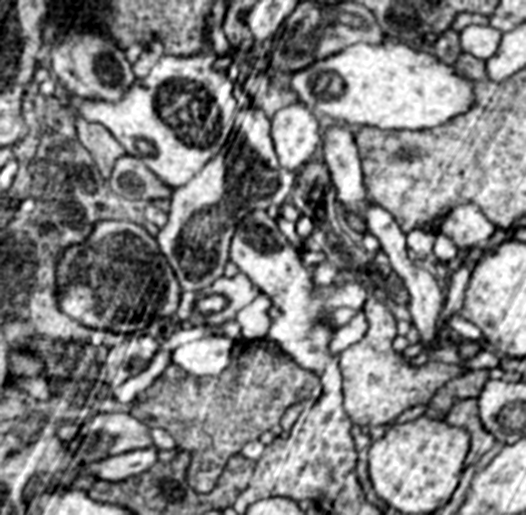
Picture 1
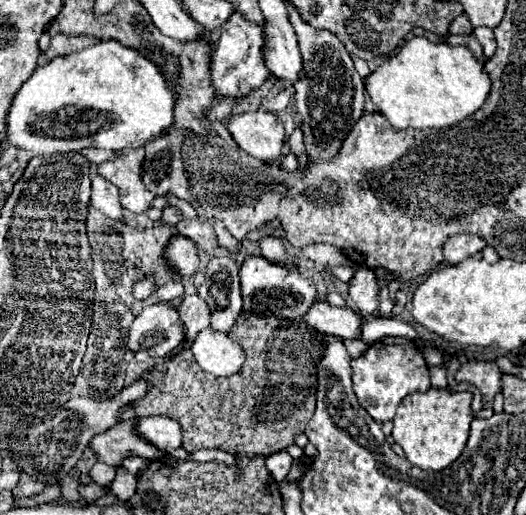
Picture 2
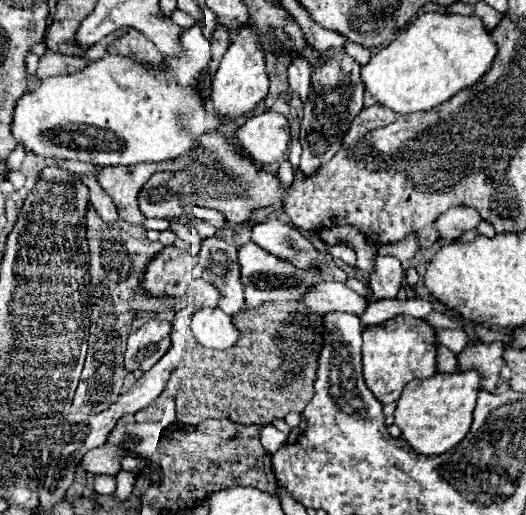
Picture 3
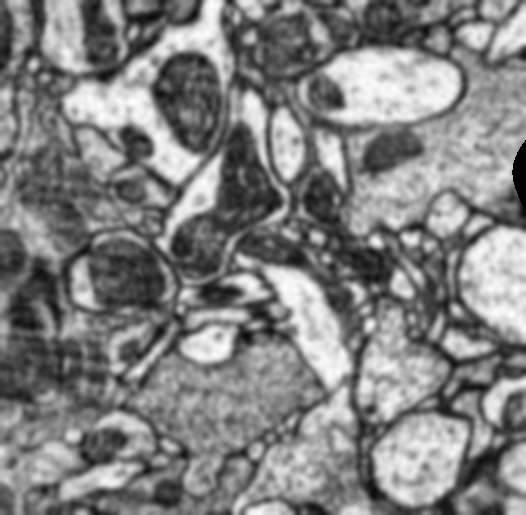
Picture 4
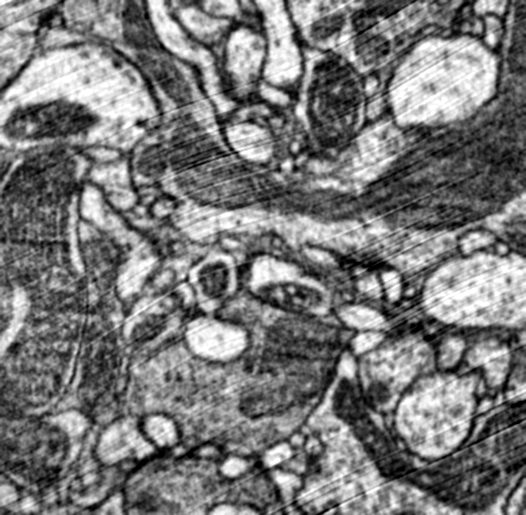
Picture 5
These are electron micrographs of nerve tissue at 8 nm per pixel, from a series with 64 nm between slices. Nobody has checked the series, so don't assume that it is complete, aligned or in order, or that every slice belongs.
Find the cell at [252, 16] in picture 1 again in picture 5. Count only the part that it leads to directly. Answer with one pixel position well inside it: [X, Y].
[206, 29]

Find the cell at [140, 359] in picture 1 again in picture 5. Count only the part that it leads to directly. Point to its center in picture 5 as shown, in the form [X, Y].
[149, 324]

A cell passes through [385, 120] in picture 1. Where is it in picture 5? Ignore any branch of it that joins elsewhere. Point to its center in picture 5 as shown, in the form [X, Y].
[439, 79]

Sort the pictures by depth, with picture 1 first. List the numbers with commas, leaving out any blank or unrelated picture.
1, 4, 3, 2, 5

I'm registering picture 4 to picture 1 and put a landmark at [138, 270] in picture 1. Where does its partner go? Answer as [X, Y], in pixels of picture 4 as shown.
[132, 267]

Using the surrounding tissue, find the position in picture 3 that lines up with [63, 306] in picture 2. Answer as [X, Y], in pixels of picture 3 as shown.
[62, 331]

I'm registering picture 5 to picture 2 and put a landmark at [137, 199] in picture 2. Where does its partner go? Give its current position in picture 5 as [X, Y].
[125, 197]

